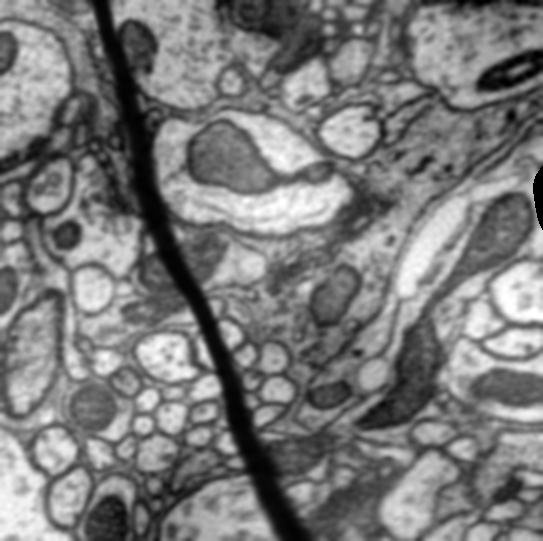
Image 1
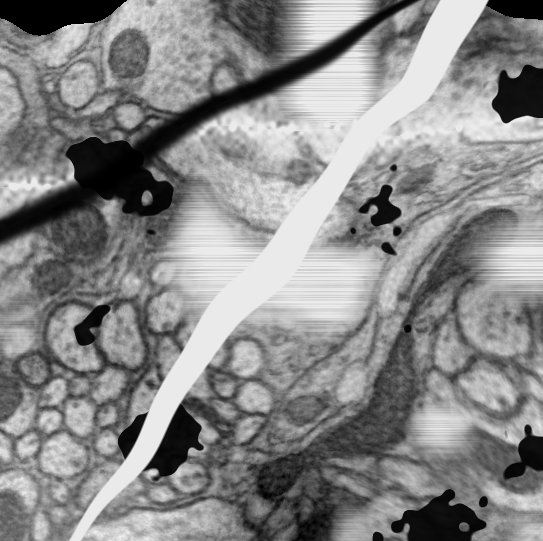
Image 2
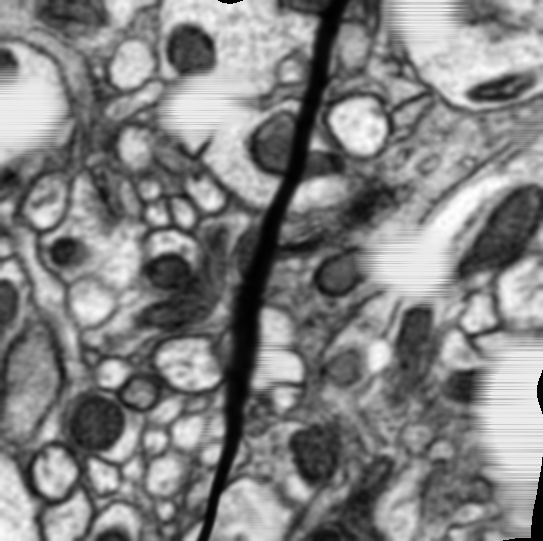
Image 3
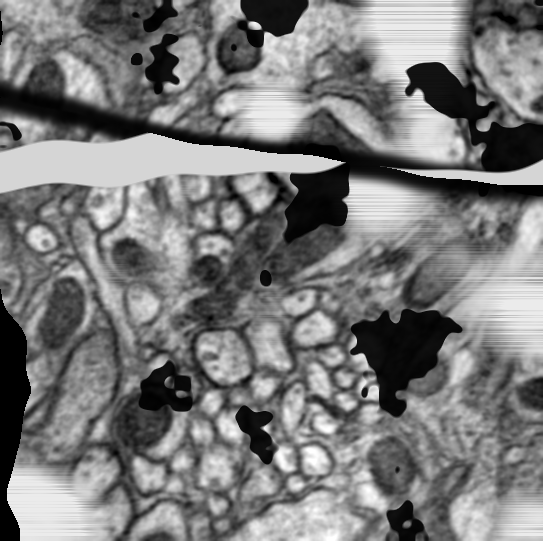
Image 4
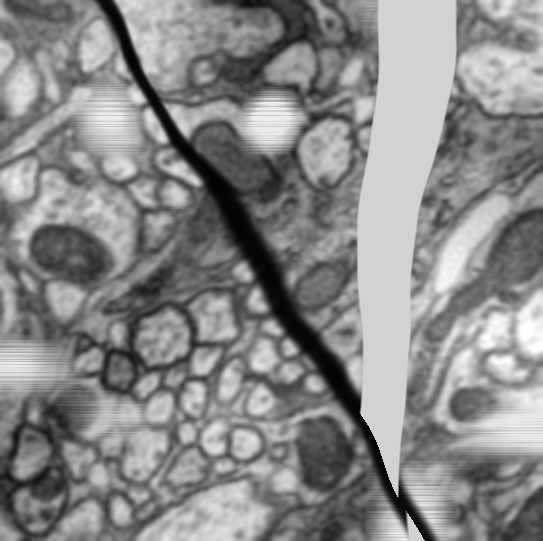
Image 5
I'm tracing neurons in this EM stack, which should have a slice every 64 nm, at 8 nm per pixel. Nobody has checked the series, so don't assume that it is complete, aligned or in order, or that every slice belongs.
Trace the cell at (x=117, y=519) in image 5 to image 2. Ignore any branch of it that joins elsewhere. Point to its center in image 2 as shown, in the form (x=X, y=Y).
(x=42, y=531)

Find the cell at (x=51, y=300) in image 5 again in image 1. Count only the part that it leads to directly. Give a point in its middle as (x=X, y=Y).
(x=93, y=288)

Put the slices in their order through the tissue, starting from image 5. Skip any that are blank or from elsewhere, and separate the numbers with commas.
5, 4, 3, 1, 2

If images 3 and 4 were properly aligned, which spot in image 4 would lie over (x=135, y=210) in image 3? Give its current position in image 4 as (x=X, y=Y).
(x=183, y=214)

